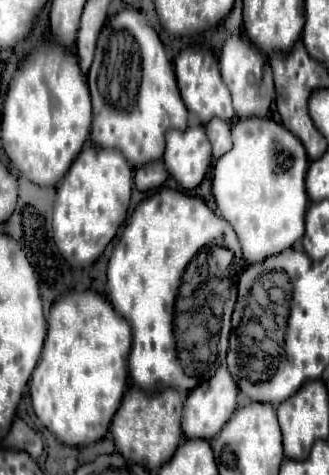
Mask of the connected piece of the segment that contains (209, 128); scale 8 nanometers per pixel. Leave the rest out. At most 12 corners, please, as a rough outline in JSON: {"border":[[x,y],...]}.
{"border":[[212,120],[206,136],[212,144],[212,156],[220,158],[228,148],[230,122]]}

